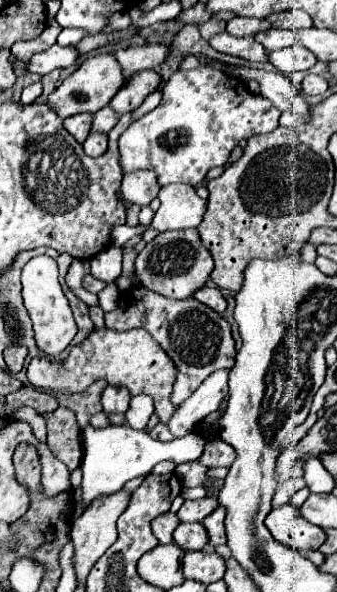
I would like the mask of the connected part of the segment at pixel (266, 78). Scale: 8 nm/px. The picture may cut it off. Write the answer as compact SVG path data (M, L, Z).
M231 66L227 72L241 76L243 80L257 80L261 84L261 94L269 98L281 112L291 110L299 114L303 122L307 120L309 104L303 100L299 92L293 90L291 82L281 72L265 72L265 70L255 70L247 66Z

